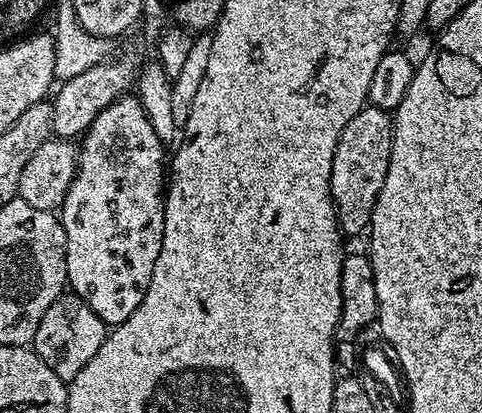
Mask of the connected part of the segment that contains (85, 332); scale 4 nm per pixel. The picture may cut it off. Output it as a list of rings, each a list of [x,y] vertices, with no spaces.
[[[63,294],[48,306],[44,318],[40,318],[38,329],[32,341],[32,347],[35,354],[64,381],[72,381],[88,362],[92,362],[96,350],[106,341],[108,335],[108,326],[100,318],[96,318],[88,307],[88,302],[84,302],[79,296],[73,294]]]

